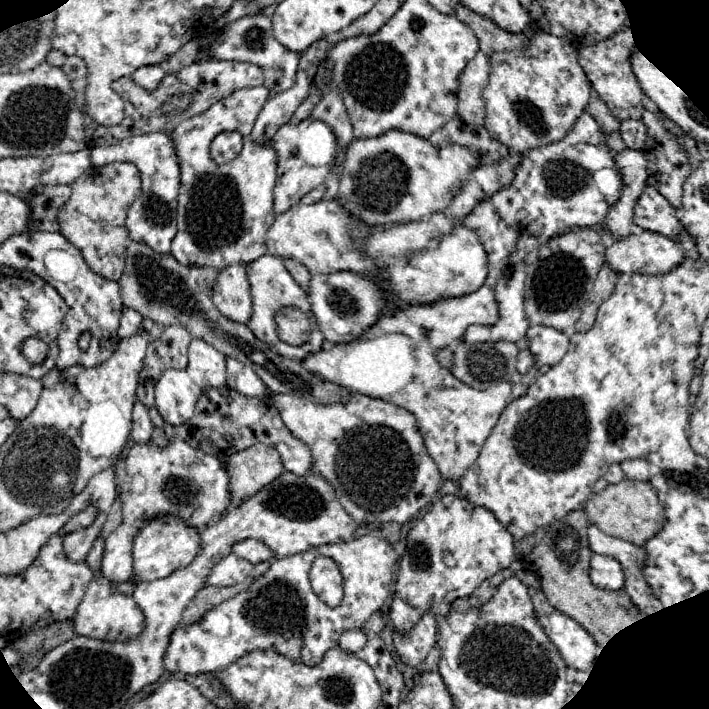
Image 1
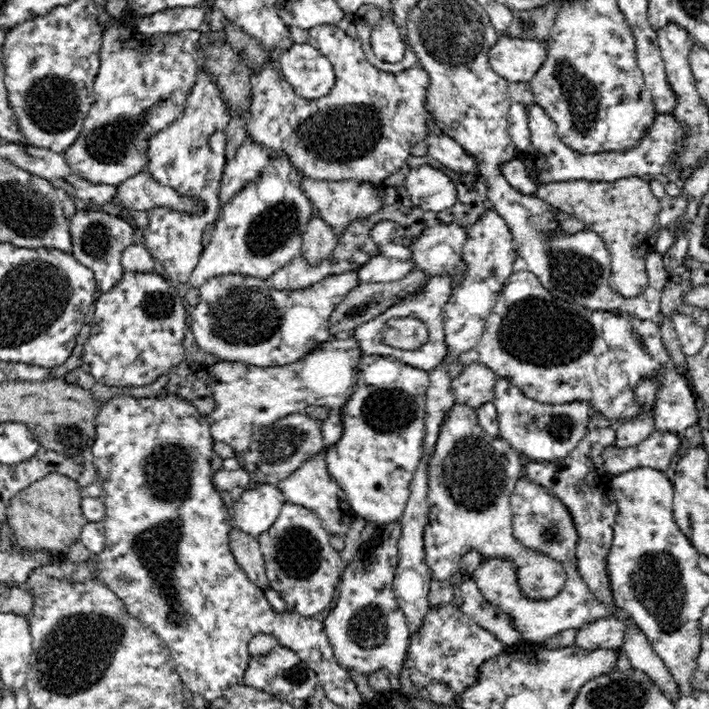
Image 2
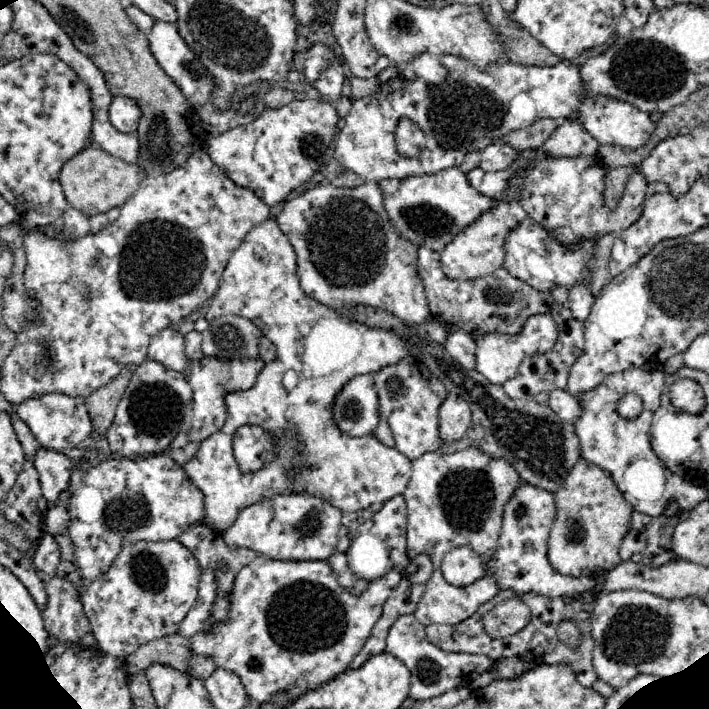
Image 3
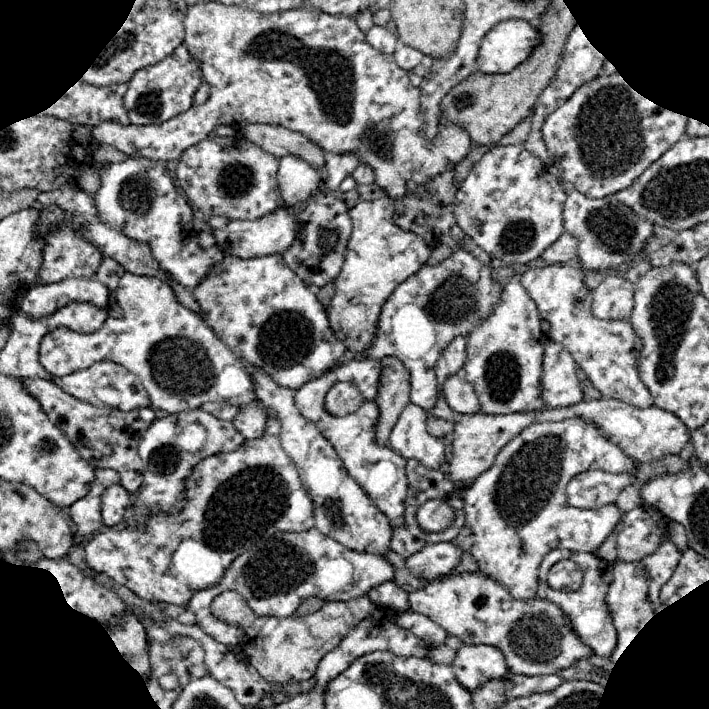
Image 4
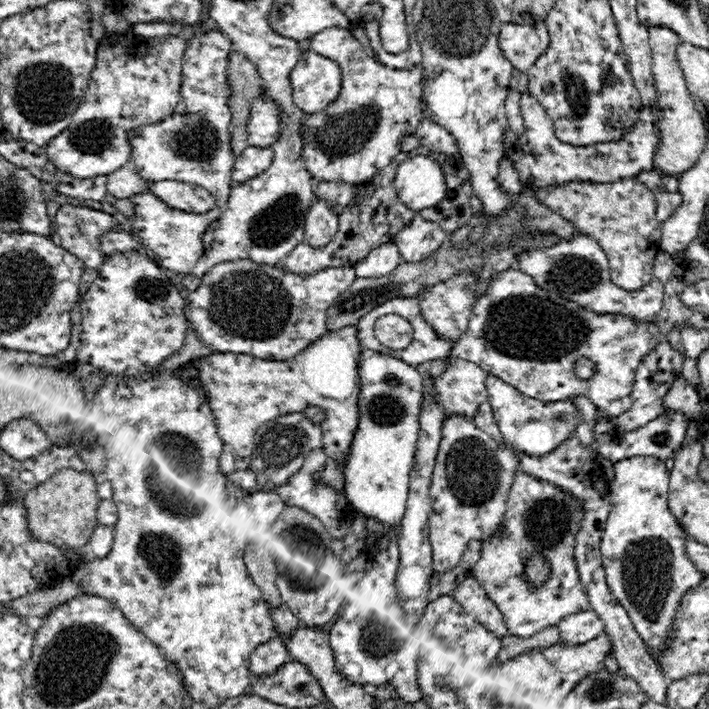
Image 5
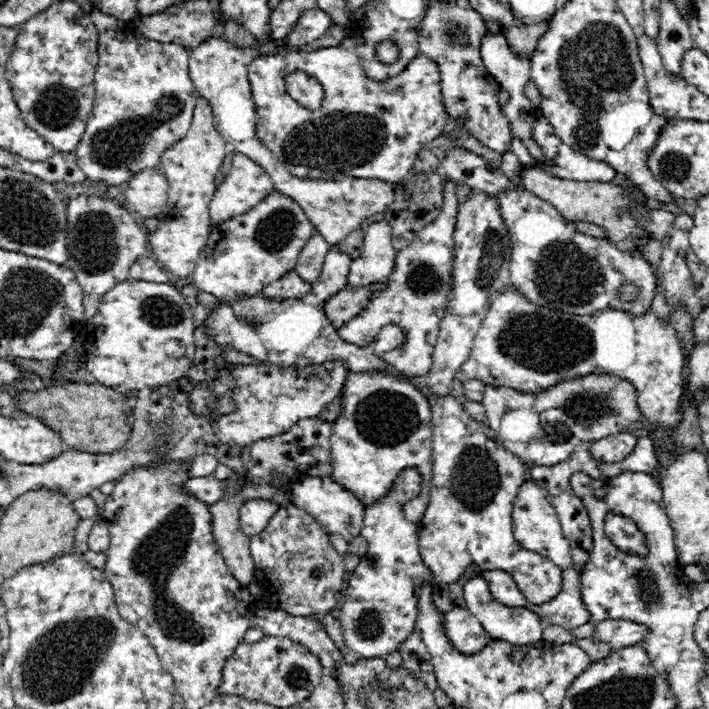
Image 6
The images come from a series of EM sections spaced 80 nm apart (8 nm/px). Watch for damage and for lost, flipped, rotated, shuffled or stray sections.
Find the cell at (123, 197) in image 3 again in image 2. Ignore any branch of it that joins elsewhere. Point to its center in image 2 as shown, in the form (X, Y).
(46, 518)

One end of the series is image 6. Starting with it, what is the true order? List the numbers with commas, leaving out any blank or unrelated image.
6, 4, 2, 5, 1, 3

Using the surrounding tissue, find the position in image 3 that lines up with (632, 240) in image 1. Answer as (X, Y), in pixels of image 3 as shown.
(74, 437)

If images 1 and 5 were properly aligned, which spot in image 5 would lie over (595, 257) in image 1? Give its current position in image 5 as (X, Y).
(302, 608)

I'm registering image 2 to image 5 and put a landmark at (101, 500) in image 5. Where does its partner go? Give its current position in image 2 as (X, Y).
(91, 498)

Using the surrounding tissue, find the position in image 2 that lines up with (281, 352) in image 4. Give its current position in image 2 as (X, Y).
(400, 406)

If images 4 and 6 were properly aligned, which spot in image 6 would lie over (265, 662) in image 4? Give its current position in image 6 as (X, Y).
(647, 224)

